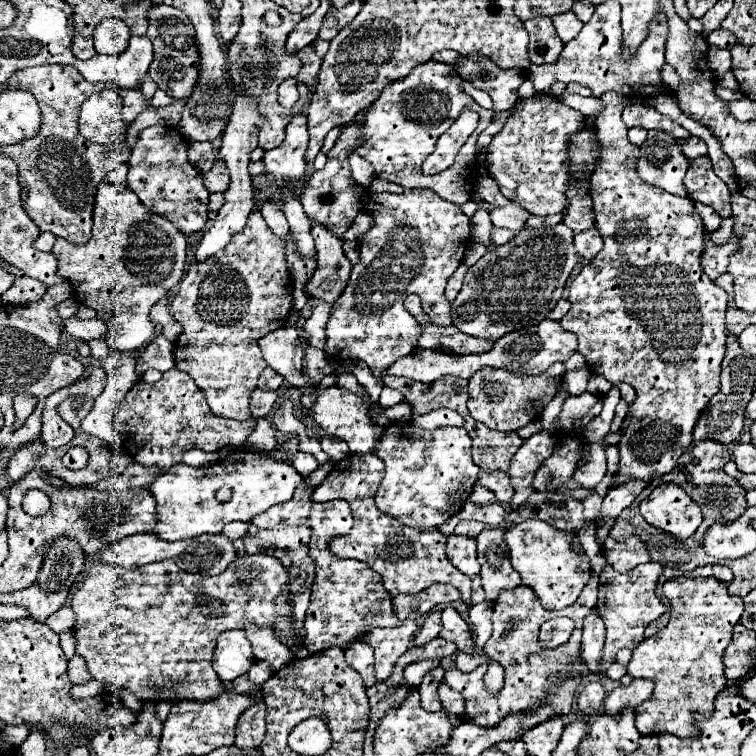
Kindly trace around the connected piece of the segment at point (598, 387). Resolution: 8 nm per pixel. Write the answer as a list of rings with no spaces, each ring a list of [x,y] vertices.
[[[592,374],[592,376],[590,376],[590,382],[588,382],[588,392],[590,392],[590,394],[604,396],[610,388],[612,388],[612,384],[610,384],[604,376],[600,376],[600,374]]]

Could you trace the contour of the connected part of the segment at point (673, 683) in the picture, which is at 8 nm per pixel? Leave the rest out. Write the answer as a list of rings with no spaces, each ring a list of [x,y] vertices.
[[[670,578],[664,582],[664,596],[670,600],[672,610],[668,626],[642,640],[628,664],[628,674],[632,678],[652,678],[656,682],[654,694],[636,708],[636,728],[640,734],[670,732],[680,738],[696,738],[700,736],[700,730],[696,726],[694,714],[698,712],[704,716],[712,716],[714,700],[726,686],[722,652],[730,644],[732,628],[744,612],[744,602],[738,596],[730,596],[728,588],[716,578]]]

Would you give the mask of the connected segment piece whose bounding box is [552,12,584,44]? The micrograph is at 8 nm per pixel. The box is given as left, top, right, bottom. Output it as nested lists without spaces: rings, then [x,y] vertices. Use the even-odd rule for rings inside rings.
[[[564,12],[564,14],[556,16],[556,20],[552,20],[552,22],[554,22],[554,28],[556,28],[556,34],[560,36],[560,40],[564,44],[570,42],[572,38],[576,38],[580,28],[584,26],[584,24],[580,24],[580,20],[576,20],[574,12]]]

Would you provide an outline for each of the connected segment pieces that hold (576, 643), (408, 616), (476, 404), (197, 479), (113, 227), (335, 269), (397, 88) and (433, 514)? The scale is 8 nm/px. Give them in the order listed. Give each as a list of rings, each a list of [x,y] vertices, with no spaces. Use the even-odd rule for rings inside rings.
[[[592,576],[590,582],[580,592],[576,604],[556,612],[556,610],[542,608],[540,600],[532,592],[532,588],[528,588],[524,584],[512,588],[508,592],[502,592],[494,602],[494,614],[492,614],[494,628],[492,628],[492,636],[488,638],[488,642],[484,646],[484,652],[486,652],[486,658],[498,662],[504,668],[506,684],[496,696],[486,690],[484,674],[488,670],[488,664],[480,664],[470,674],[464,674],[456,668],[448,670],[446,676],[444,676],[448,686],[452,690],[460,692],[462,698],[464,698],[464,704],[466,704],[466,712],[464,712],[462,720],[490,728],[490,726],[500,724],[500,720],[504,720],[504,716],[508,716],[510,712],[526,712],[526,710],[534,710],[540,704],[544,704],[544,696],[548,694],[548,690],[558,688],[562,684],[562,680],[566,680],[568,676],[572,676],[572,672],[576,672],[572,668],[572,660],[578,658],[582,662],[582,620],[596,606],[596,594],[598,594],[598,576]],[[556,616],[565,616],[576,621],[576,626],[572,632],[572,640],[568,640],[568,644],[560,646],[558,650],[542,650],[538,646],[540,624],[546,622],[548,618],[556,618]],[[510,622],[516,624],[516,630],[512,630],[504,640],[500,640],[500,632],[504,632],[504,624],[510,624]]]
[[[434,584],[432,588],[420,594],[408,594],[408,596],[400,594],[392,602],[400,620],[418,620],[424,614],[428,614],[432,608],[440,604],[450,604],[456,600],[460,600],[460,592],[456,592],[456,588],[446,584]]]
[[[562,362],[552,364],[544,374],[538,374],[538,376],[526,376],[526,374],[508,372],[508,370],[484,368],[476,376],[472,376],[472,380],[468,384],[468,392],[470,392],[468,410],[474,420],[486,424],[492,430],[500,430],[500,432],[518,430],[534,420],[534,414],[524,410],[524,404],[536,402],[536,406],[544,410],[546,404],[554,398],[558,386],[562,384],[564,372],[566,370],[564,370]]]
[[[238,450],[228,458],[208,466],[192,468],[188,464],[172,466],[172,472],[158,476],[150,486],[150,494],[156,498],[158,524],[152,530],[160,540],[176,542],[182,538],[196,538],[200,534],[218,534],[228,522],[248,522],[254,516],[266,512],[274,504],[282,504],[292,498],[296,484],[302,476],[284,462],[276,462],[270,454]],[[220,486],[236,486],[228,502],[216,500]]]
[[[104,180],[96,190],[90,242],[84,246],[72,246],[58,238],[52,254],[58,260],[60,276],[72,284],[76,300],[100,314],[106,314],[112,310],[114,298],[128,286],[156,284],[168,292],[174,290],[184,274],[186,238],[172,228],[172,222],[148,212],[132,190]]]
[[[312,220],[310,230],[316,242],[318,268],[312,280],[308,282],[306,294],[332,304],[344,292],[350,278],[352,264],[344,256],[342,240],[338,240],[336,234],[332,236],[332,232],[324,224],[318,224],[316,220]]]
[[[430,60],[428,64],[420,64],[420,68],[414,68],[412,76],[406,76],[404,80],[392,82],[388,84],[388,88],[384,88],[380,98],[372,104],[370,112],[366,114],[366,122],[360,128],[364,134],[364,142],[356,148],[356,152],[374,166],[378,178],[400,184],[402,188],[430,188],[444,200],[462,206],[472,198],[476,186],[476,183],[472,182],[474,168],[476,168],[476,182],[479,177],[476,140],[480,132],[488,128],[492,116],[494,110],[480,108],[462,90],[462,80],[454,66]],[[464,108],[478,112],[480,122],[476,132],[468,138],[466,148],[458,152],[458,160],[448,170],[434,176],[424,176],[420,170],[422,162],[434,150],[436,140],[452,126],[452,122],[460,116]]]
[[[402,418],[386,426],[374,456],[386,464],[386,476],[376,494],[376,506],[412,528],[434,528],[454,516],[470,496],[478,468],[470,456],[470,438],[464,428],[422,430]]]

